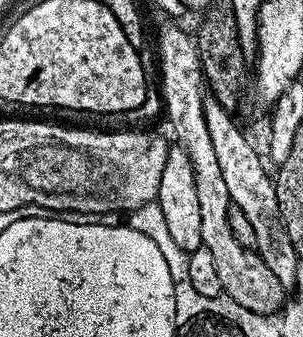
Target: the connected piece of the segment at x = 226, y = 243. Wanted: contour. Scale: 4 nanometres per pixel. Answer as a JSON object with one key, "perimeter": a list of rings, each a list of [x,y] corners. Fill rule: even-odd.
{"perimeter":[[[178,26],[164,27],[158,38],[158,56],[166,114],[177,138],[177,145],[185,148],[194,167],[196,202],[200,202],[202,247],[212,254],[212,262],[216,262],[216,274],[220,278],[222,292],[253,312],[265,316],[277,313],[284,304],[280,278],[276,278],[276,274],[264,266],[255,249],[240,246],[240,242],[236,242],[236,234],[232,234],[232,226],[228,226],[230,195],[224,174],[220,172],[220,162],[216,162],[216,150],[212,150],[212,138],[202,113],[204,79],[193,35]]]}

